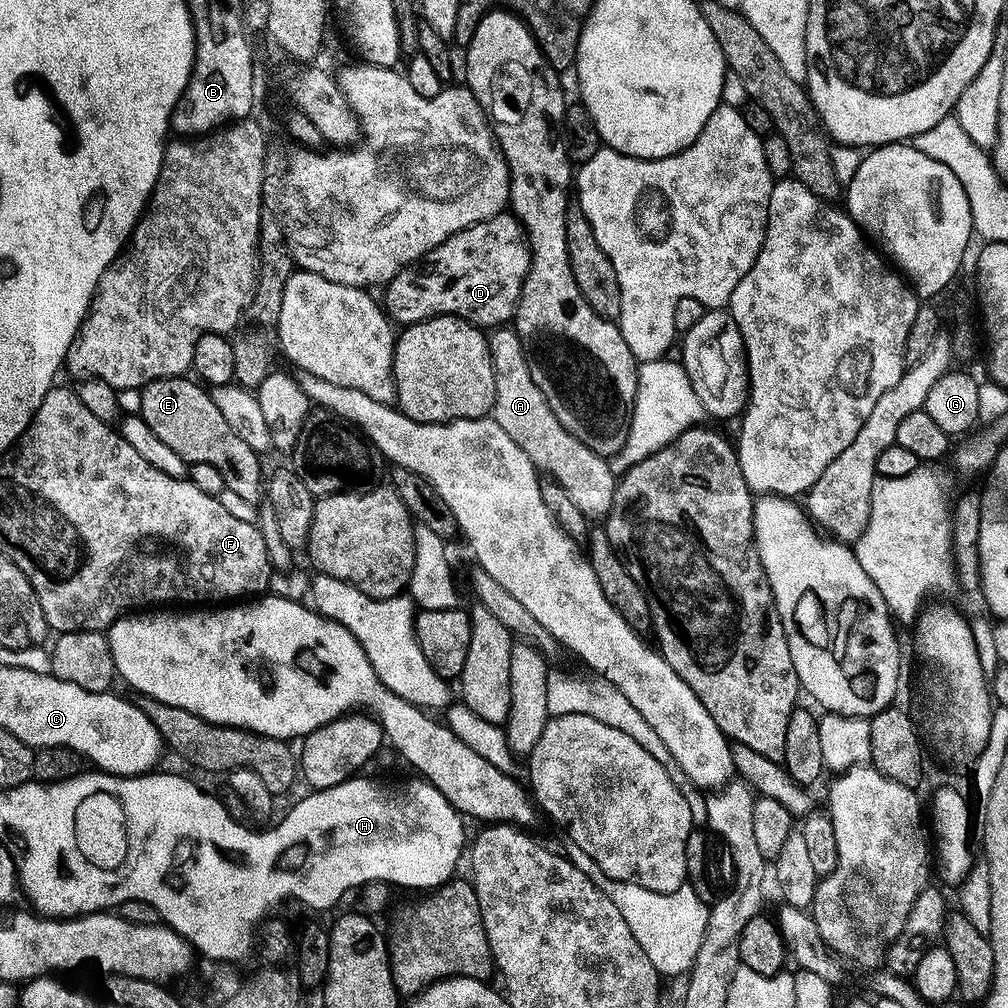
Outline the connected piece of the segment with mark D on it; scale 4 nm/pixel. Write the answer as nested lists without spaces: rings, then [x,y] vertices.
[[[512,214],[495,216],[487,224],[476,224],[450,238],[435,252],[428,253],[423,263],[413,264],[411,268],[399,272],[386,288],[387,315],[400,326],[425,324],[427,320],[436,320],[439,316],[457,316],[481,330],[503,329],[515,321],[516,307],[520,305],[520,295],[531,265],[532,248],[528,245],[524,225]]]

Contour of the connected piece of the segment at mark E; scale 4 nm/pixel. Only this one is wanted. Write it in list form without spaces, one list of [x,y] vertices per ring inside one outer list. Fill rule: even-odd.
[[[192,378],[174,380],[156,380],[147,384],[141,391],[142,410],[146,426],[178,454],[190,466],[205,464],[214,466],[218,474],[222,474],[222,482],[227,491],[239,494],[245,502],[259,505],[266,496],[266,472],[260,465],[261,457],[238,434],[234,434],[230,422],[222,418],[222,410],[218,410],[212,401],[211,391],[201,386]],[[200,387],[200,388],[199,388]],[[261,499],[261,501],[260,501]]]

